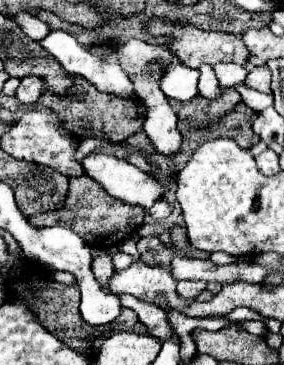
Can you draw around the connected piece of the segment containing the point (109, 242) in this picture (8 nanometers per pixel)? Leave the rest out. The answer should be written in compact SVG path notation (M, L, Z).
M82 174L78 178L70 178L70 184L86 184L84 194L78 192L76 186L72 186L68 202L64 208L56 212L46 212L46 214L36 214L30 218L30 224L44 228L44 226L68 226L72 228L80 238L84 238L92 248L102 248L110 250L120 246L128 236L132 236L144 222L144 208L120 202L118 198L110 196L96 180L90 180L90 176Z

